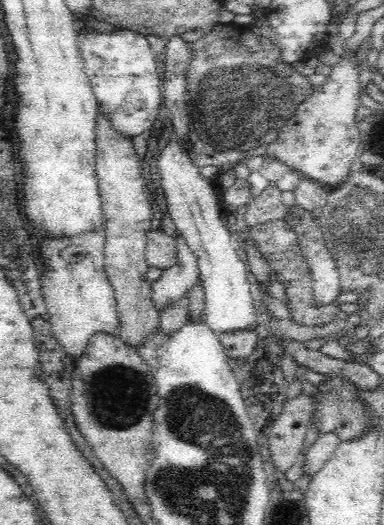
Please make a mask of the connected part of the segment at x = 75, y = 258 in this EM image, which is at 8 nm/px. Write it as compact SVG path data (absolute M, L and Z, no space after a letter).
M84 233L74 239L47 239L44 235L44 259L48 269L42 277L42 289L52 327L62 351L73 363L86 355L88 343L99 333L117 336L118 300L105 273L105 234Z

